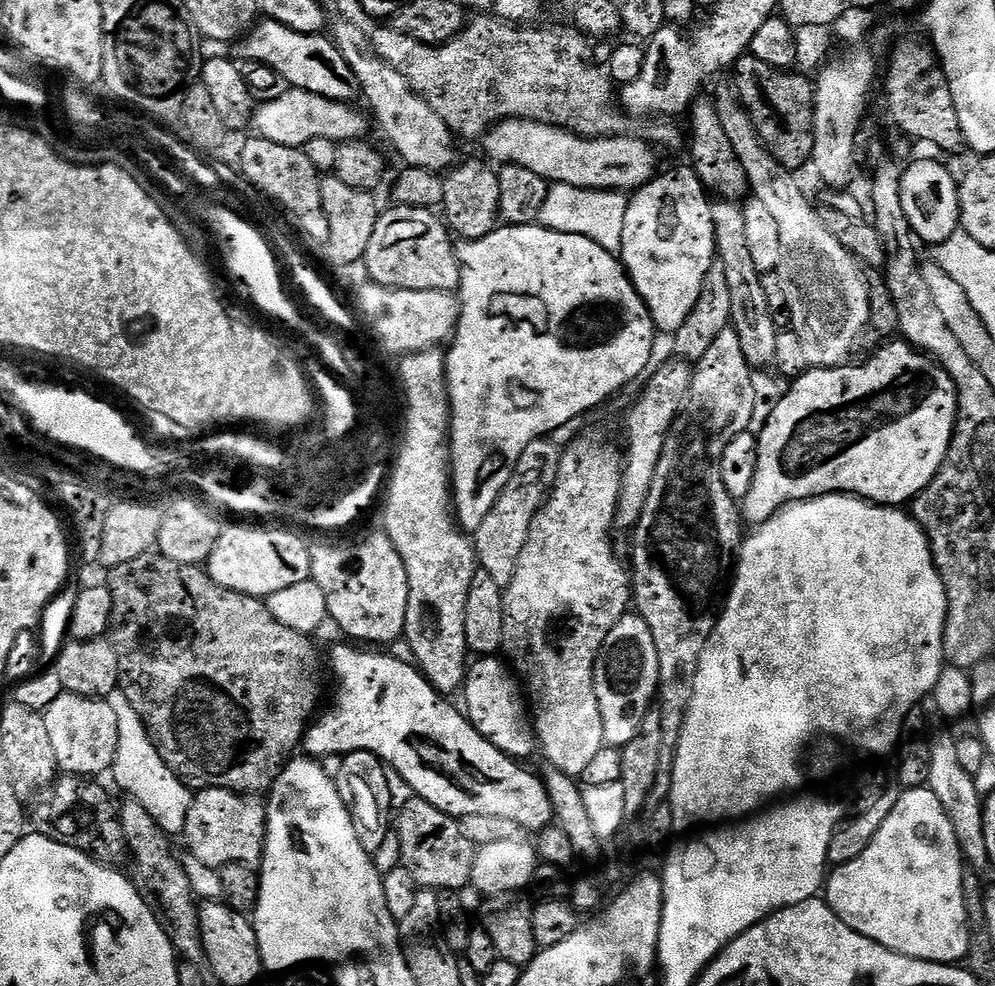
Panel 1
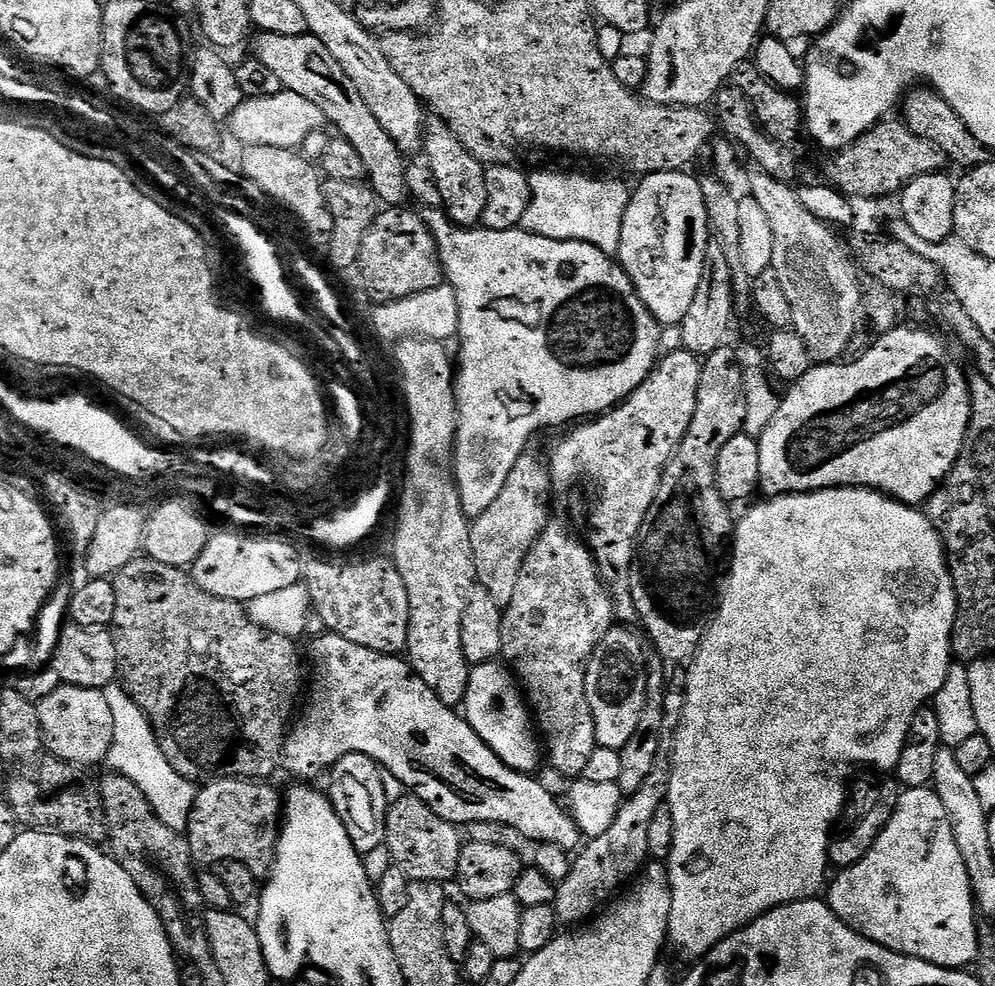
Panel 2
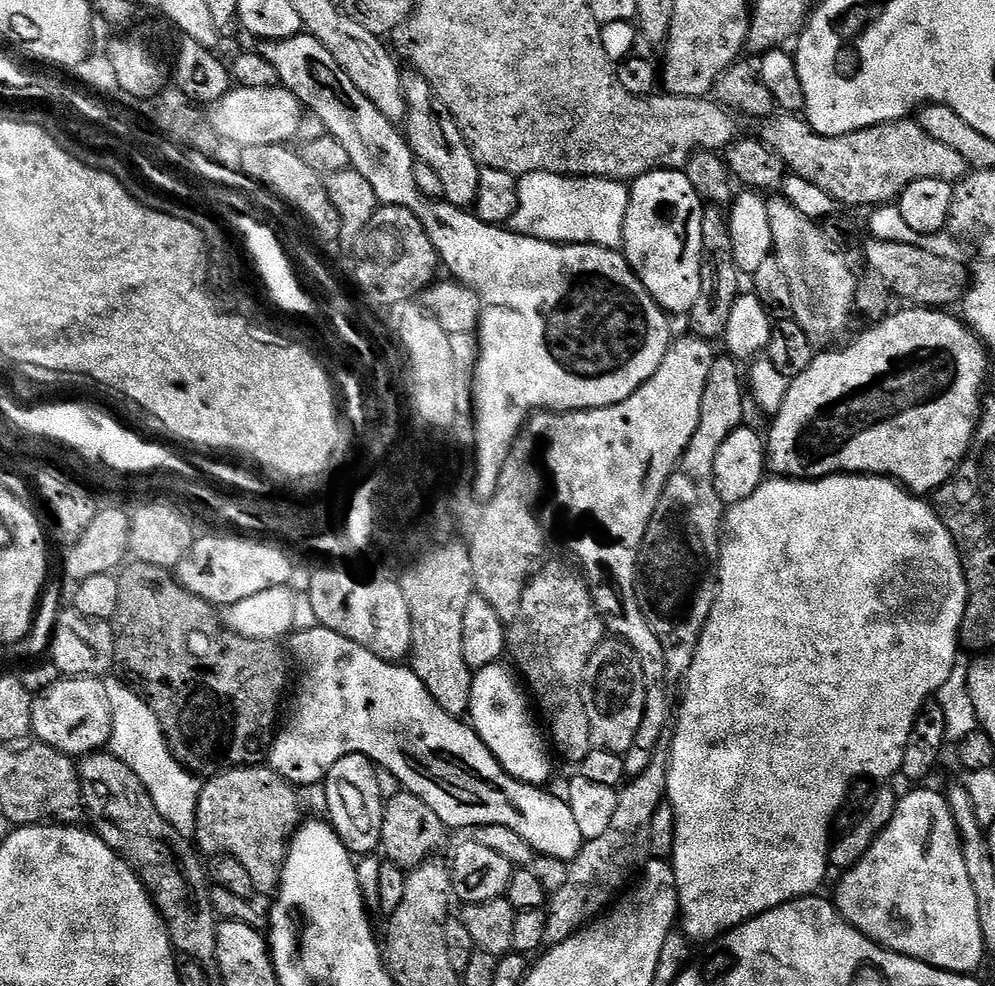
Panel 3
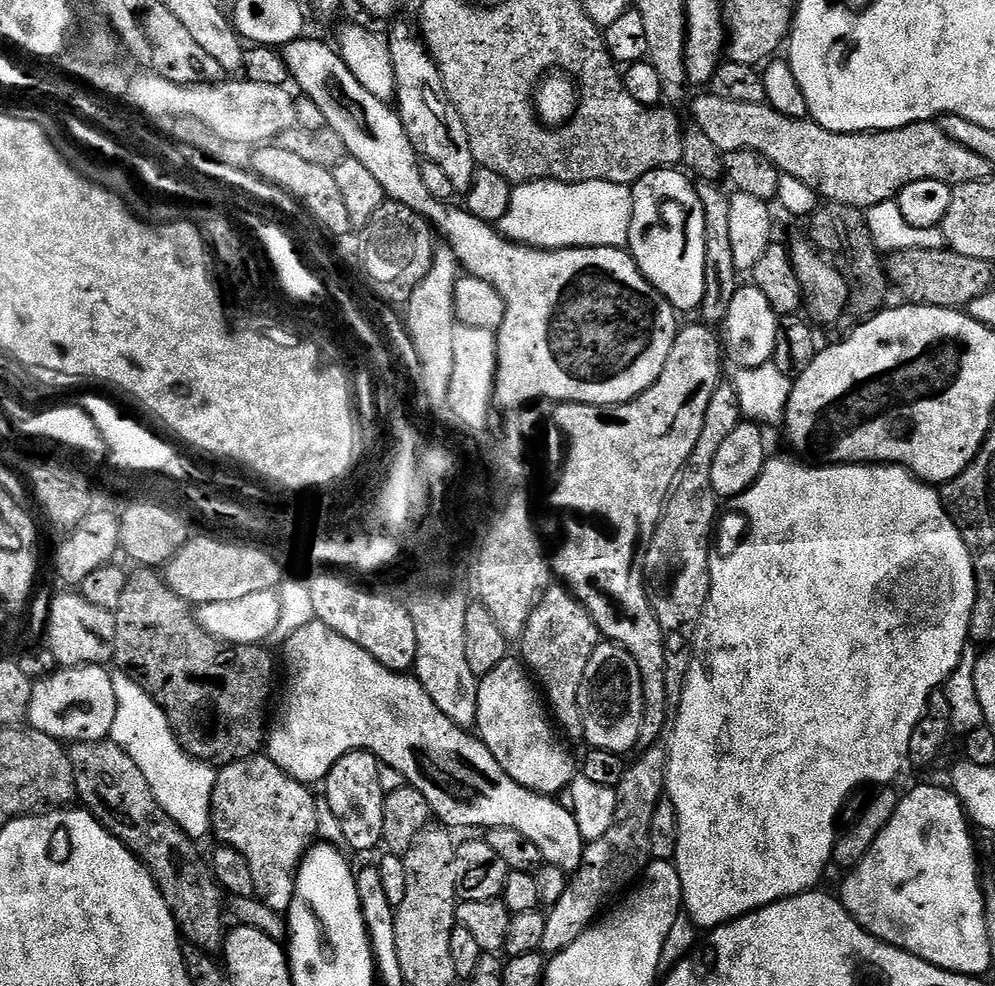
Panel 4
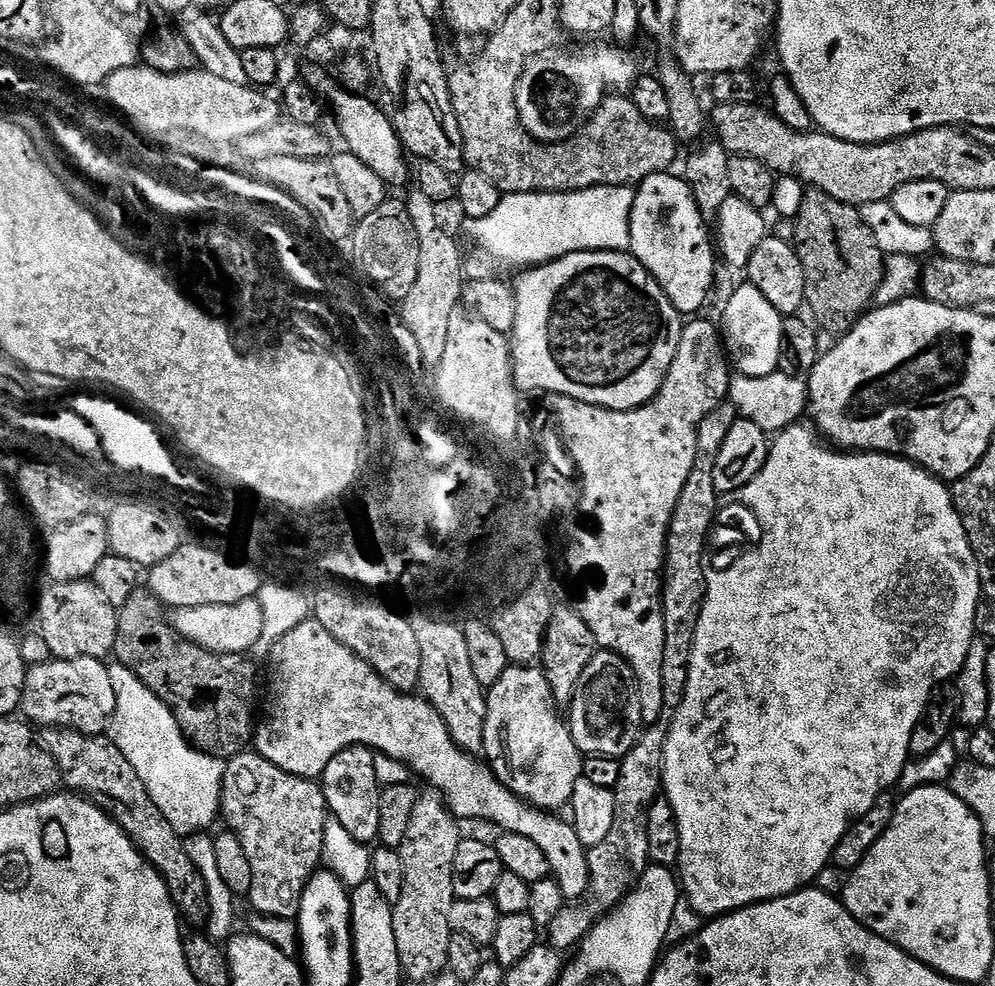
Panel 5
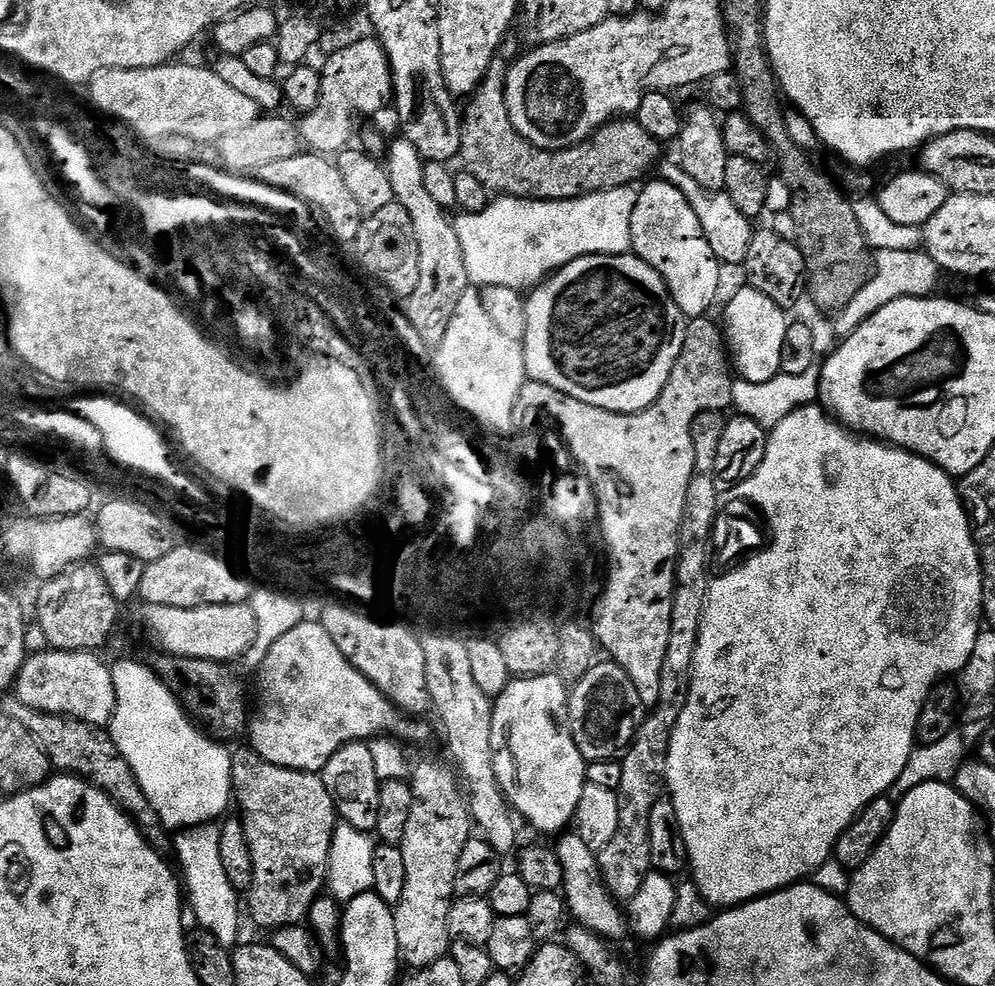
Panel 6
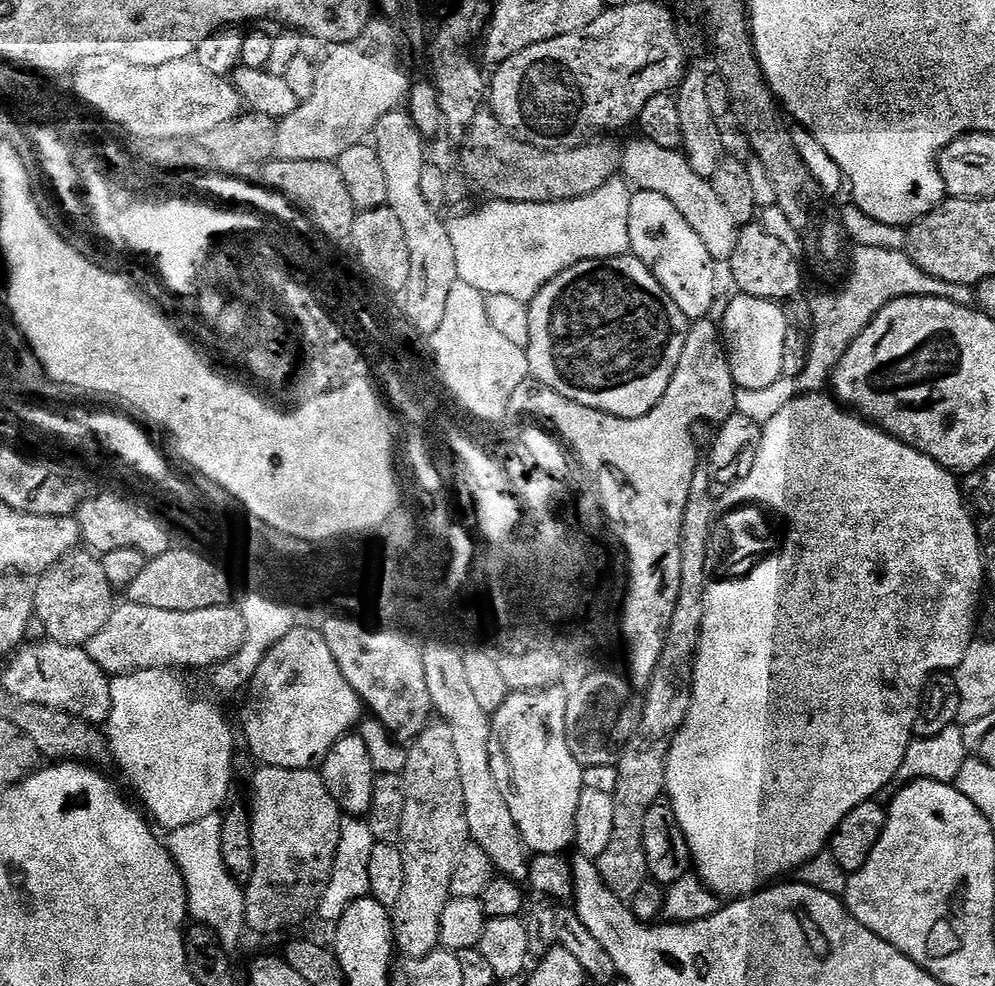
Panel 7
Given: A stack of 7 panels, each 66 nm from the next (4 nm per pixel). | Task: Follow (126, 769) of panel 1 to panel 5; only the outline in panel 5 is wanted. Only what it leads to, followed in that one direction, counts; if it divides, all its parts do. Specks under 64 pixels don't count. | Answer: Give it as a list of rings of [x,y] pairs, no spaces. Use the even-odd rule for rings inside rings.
[[[109,663],[108,673],[116,695],[116,712],[110,725],[114,746],[130,758],[130,764],[138,770],[146,790],[150,790],[154,806],[162,810],[166,822],[170,822],[176,832],[185,838],[207,833],[208,827],[221,815],[220,791],[225,761],[192,747],[167,705],[126,666]]]

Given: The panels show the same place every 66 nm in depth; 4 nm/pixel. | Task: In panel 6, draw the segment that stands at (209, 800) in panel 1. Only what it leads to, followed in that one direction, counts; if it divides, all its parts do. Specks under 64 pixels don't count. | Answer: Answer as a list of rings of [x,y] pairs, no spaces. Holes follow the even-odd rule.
[[[251,747],[235,749],[232,752],[232,794],[235,807],[240,807],[238,819],[244,824],[246,830],[246,842],[250,842],[250,858],[254,862],[254,882],[252,887],[246,893],[246,908],[252,911],[252,920],[260,928],[275,930],[294,926],[295,924],[304,924],[309,919],[312,911],[312,904],[325,891],[328,882],[328,863],[330,862],[330,842],[334,836],[334,830],[338,823],[334,798],[330,798],[330,790],[326,790],[323,775],[314,772],[299,772],[290,770],[282,766],[274,766],[270,762],[263,760],[257,752],[252,751]]]

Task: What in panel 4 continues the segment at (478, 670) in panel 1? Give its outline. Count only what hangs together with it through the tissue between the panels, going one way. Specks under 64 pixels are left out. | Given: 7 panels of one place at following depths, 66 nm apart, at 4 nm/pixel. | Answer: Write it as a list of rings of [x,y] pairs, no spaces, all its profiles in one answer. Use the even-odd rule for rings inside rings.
[[[509,656],[490,670],[490,674],[479,677],[475,731],[494,754],[502,770],[531,792],[555,797],[560,794],[556,792],[563,788],[565,791],[578,775],[577,761],[576,764],[572,761],[567,748],[569,745],[558,735],[542,699],[541,689],[519,657]]]

